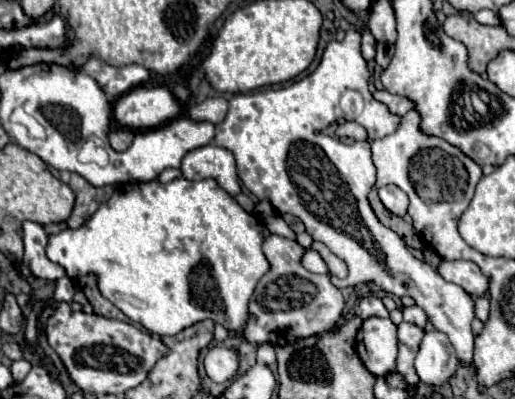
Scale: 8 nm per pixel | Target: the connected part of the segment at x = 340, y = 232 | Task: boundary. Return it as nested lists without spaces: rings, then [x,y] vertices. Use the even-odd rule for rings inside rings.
[[[350,29],[346,31],[344,41],[328,43],[316,71],[304,77],[302,81],[296,81],[282,89],[266,89],[258,93],[234,95],[230,99],[230,109],[228,109],[226,119],[216,125],[214,143],[234,153],[238,177],[252,195],[256,195],[260,201],[270,201],[272,207],[280,215],[290,213],[298,217],[314,241],[322,241],[334,255],[346,261],[348,277],[332,279],[336,287],[342,289],[342,287],[354,287],[358,283],[374,281],[380,289],[396,297],[404,297],[404,295],[412,297],[426,311],[426,315],[430,317],[430,323],[438,331],[448,335],[448,339],[452,341],[456,349],[458,359],[472,365],[474,335],[470,331],[470,325],[472,325],[472,319],[476,317],[474,299],[462,287],[438,275],[434,267],[430,267],[424,261],[418,261],[408,251],[404,241],[392,229],[384,227],[378,221],[378,217],[374,215],[368,203],[368,193],[376,183],[376,167],[372,163],[370,143],[344,145],[342,141],[332,139],[322,133],[329,124],[341,118],[364,125],[370,137],[386,137],[386,135],[392,135],[400,127],[402,117],[392,113],[384,103],[372,97],[372,93],[368,91],[368,79],[370,79],[370,71],[360,53],[360,33]]]

